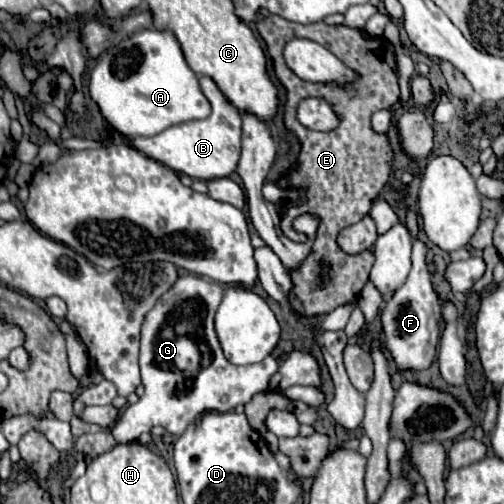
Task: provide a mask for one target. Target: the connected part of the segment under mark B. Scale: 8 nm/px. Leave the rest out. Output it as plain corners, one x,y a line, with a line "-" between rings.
203,76
201,90
207,96
207,100
213,106
213,112
205,120
193,120
185,124
171,126
157,134
155,138
135,138
133,146
147,154
149,158
155,158
157,162
163,162
175,172
183,172
191,178
199,180
213,180
213,178
225,178
231,176
237,168
239,154
241,154
241,114
231,102
225,98
225,94
217,88
217,84

